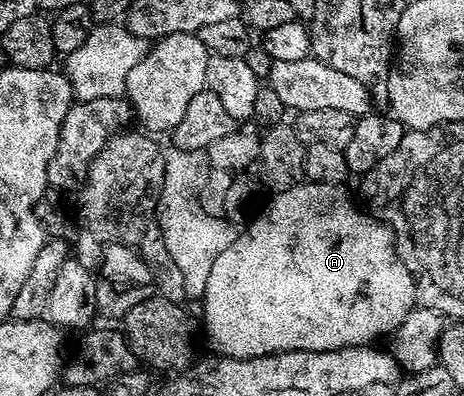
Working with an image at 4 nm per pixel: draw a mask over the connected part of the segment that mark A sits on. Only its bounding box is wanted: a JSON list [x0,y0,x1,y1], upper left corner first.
[203,182,417,358]

